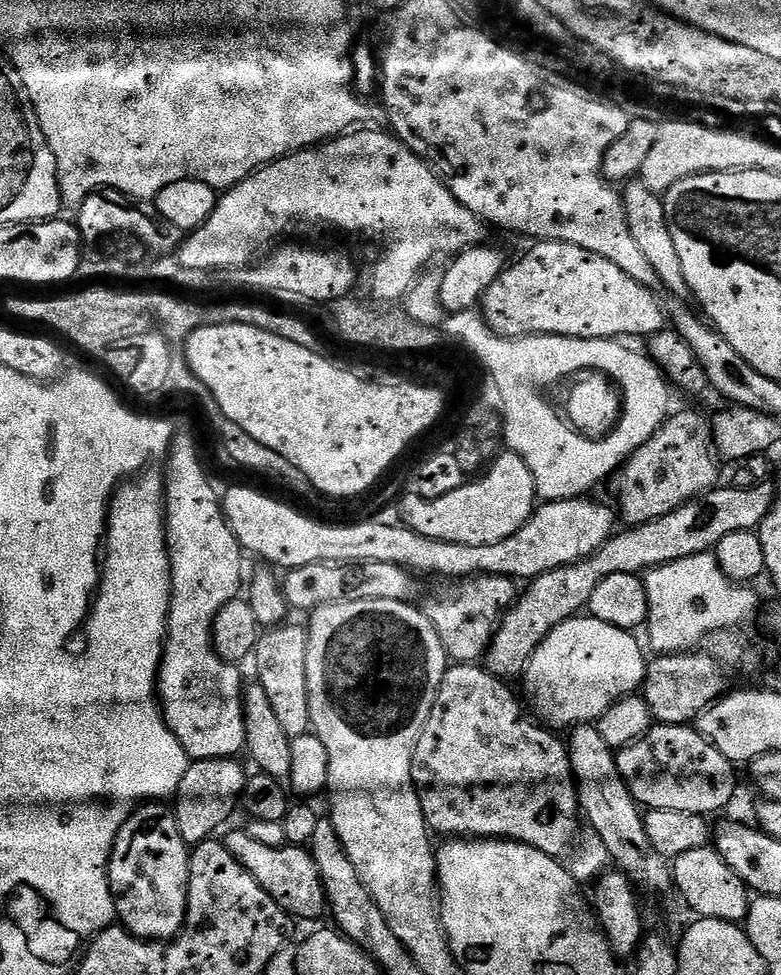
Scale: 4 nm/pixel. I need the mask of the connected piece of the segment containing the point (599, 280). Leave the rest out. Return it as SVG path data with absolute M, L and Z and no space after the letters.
M542 240L531 246L533 248L517 264L509 263L494 286L486 290L482 301L482 315L493 332L509 338L569 336L579 340L610 340L628 338L624 336L647 338L655 332L661 332L666 326L666 308L664 312L656 297L657 293L630 278L626 270L618 270L614 262L598 254L590 254L590 250L582 250L582 246L566 242Z

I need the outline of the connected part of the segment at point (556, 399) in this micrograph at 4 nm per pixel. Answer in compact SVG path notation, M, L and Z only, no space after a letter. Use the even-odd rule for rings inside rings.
M584 364L584 368L560 372L556 380L544 380L544 384L540 384L540 380L532 380L532 392L540 396L540 404L544 404L544 408L548 408L548 412L552 412L552 416L572 432L572 436L584 428L584 432L596 440L612 440L612 436L620 432L620 424L628 420L628 388L624 388L624 380L620 380L616 372L608 372L608 368L596 368L596 364Z

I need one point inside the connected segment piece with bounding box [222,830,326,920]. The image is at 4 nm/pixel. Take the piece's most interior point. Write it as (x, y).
(289, 874)

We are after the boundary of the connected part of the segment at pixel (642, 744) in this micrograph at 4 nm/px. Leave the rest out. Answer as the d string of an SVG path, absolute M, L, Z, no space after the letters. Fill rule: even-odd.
M657 723L642 738L619 749L616 761L630 794L648 810L682 810L711 817L736 796L737 769L732 761L695 727L686 724Z

